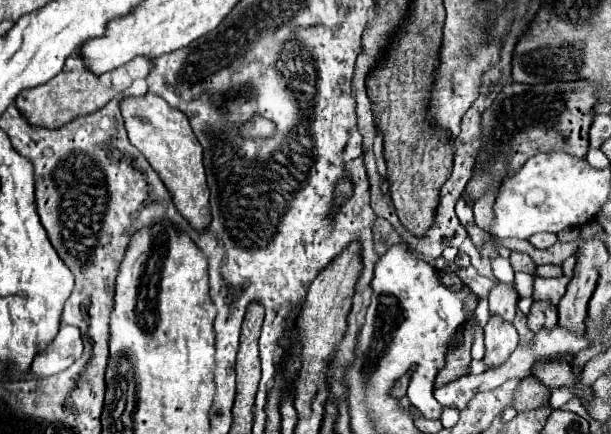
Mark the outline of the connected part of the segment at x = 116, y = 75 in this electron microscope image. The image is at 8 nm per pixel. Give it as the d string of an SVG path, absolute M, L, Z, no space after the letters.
M80 54L70 56L66 60L66 66L60 74L56 74L50 82L44 82L36 88L22 90L20 96L16 98L16 106L26 114L30 124L36 126L46 126L46 128L60 128L62 124L74 120L76 116L90 114L100 110L106 102L110 102L116 94L124 92L136 78L146 78L152 70L152 60L150 58L134 58L132 62L110 70L108 74L92 74L84 66L84 58Z

